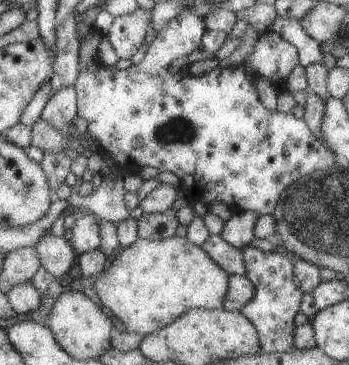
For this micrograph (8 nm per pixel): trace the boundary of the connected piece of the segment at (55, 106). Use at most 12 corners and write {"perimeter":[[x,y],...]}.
{"perimeter":[[75,86],[54,94],[41,114],[50,126],[69,128],[79,106]]}

